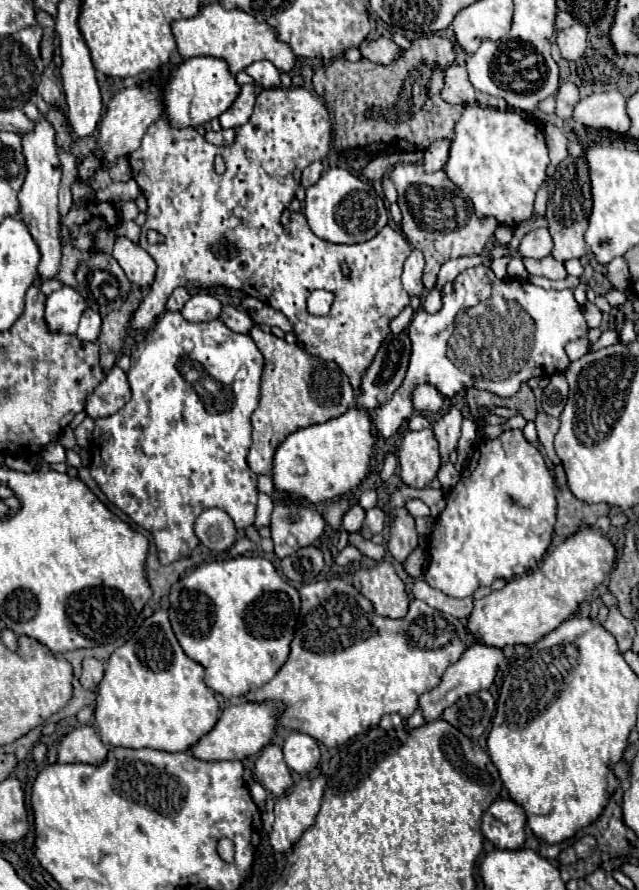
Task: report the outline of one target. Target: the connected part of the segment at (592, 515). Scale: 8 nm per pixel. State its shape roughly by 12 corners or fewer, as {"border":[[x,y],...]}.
{"border":[[556,467],[556,535],[570,537],[580,527],[608,515],[608,505],[588,505],[570,493]]}

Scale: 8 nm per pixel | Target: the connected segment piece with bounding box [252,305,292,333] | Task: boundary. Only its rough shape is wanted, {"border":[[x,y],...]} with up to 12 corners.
{"border":[[264,305],[252,313],[258,323],[276,325],[286,333],[292,331],[292,323],[284,313]]}

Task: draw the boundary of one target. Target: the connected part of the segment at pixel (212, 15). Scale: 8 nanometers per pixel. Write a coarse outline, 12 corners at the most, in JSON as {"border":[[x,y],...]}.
{"border":[[206,5],[172,23],[182,59],[216,57],[232,75],[296,57],[244,11]]}

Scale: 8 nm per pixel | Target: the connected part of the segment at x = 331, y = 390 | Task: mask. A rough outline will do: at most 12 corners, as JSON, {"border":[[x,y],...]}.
{"border":[[262,331],[248,467],[268,475],[296,429],[352,407],[336,363]]}

